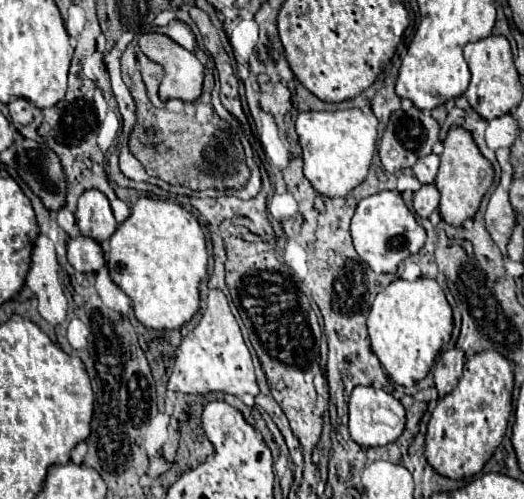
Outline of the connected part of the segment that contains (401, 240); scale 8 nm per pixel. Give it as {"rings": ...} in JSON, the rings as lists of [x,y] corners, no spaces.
{"rings":[[[398,190],[378,192],[378,194],[372,194],[360,200],[352,216],[350,234],[352,234],[352,242],[354,242],[358,256],[364,258],[368,266],[378,274],[396,272],[398,264],[410,254],[418,252],[426,240],[426,232],[416,222],[412,212],[406,208]]]}

